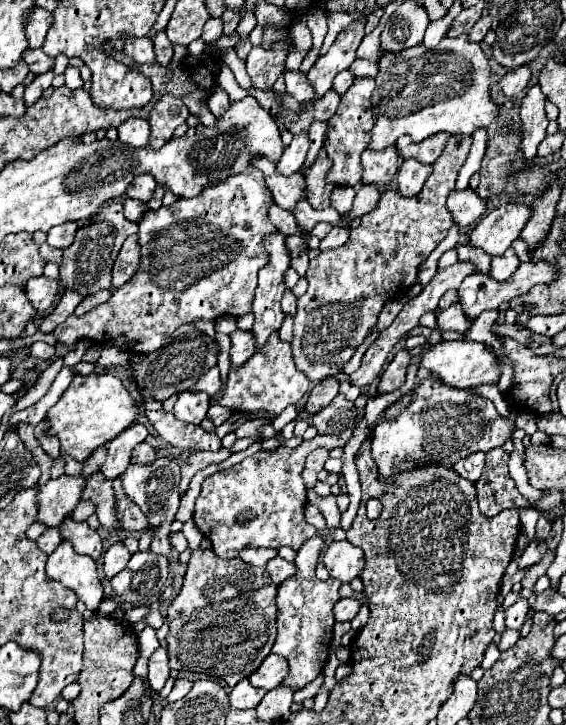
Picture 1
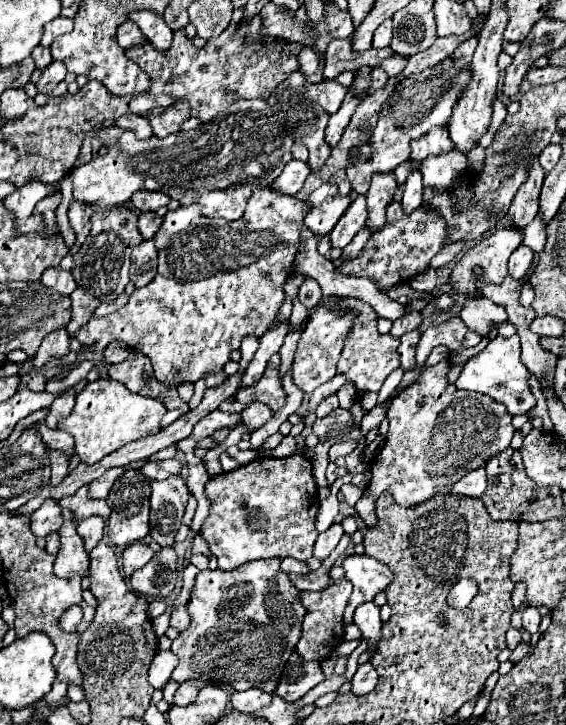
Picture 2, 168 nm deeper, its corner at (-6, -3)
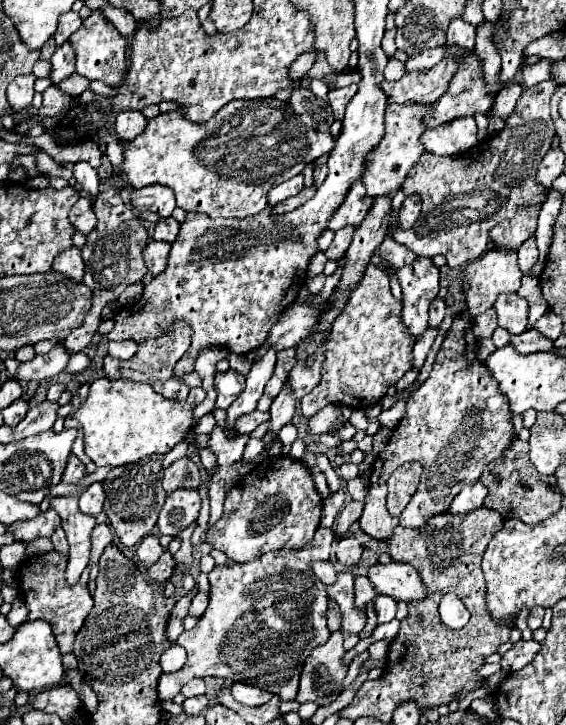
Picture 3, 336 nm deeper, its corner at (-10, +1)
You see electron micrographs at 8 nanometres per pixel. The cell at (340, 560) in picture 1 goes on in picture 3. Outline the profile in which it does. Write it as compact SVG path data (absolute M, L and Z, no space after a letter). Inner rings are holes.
M375 563L369 567L367 577L381 595L389 595L397 601L415 601L425 597L421 577L407 563Z

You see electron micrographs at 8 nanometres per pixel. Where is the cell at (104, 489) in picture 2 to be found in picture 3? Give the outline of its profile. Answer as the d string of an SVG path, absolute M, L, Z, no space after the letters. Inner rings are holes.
M97 481L97 483L93 483L93 485L79 497L79 509L81 509L83 513L97 515L97 513L103 509L103 501L105 501L103 483Z

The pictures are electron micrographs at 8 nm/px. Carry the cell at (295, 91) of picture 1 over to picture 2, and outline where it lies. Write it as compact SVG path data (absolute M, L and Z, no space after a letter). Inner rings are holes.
M323 81L323 83L307 83L307 93L313 95L313 99L329 113L337 113L345 95L347 95L347 89L341 87L337 81Z

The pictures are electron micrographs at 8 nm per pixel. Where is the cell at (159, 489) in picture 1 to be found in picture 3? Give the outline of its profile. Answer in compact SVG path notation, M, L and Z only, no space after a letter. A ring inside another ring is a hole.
M175 489L163 509L159 511L159 533L161 535L179 535L189 523L193 523L201 509L201 497L197 489Z

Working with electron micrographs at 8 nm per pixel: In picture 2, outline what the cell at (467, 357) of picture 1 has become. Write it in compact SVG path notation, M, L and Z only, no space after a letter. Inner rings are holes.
M513 335L509 339L503 337L491 339L489 345L479 355L465 363L465 369L461 371L455 385L459 389L479 391L483 395L493 397L493 401L503 403L511 415L527 415L535 407L535 397L529 387L529 369L521 361L519 335Z

